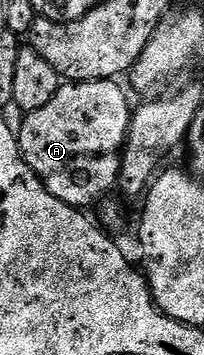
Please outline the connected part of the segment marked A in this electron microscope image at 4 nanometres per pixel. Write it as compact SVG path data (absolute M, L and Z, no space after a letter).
M119 80L110 81L69 81L61 84L59 91L46 103L46 107L38 107L38 111L27 114L24 122L18 125L20 150L24 162L31 167L34 175L54 195L54 199L62 199L75 209L87 210L88 205L103 202L111 189L117 188L120 179L120 159L124 152L124 144L128 142L128 128L132 122L134 105L128 102Z

